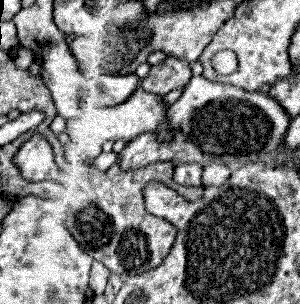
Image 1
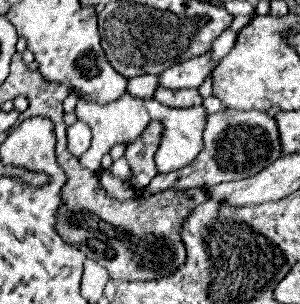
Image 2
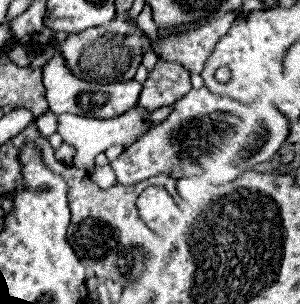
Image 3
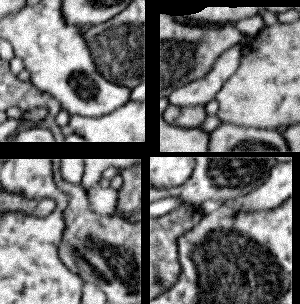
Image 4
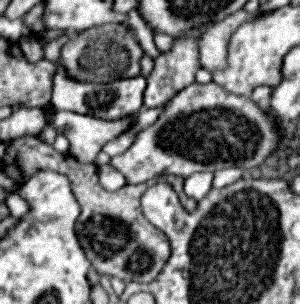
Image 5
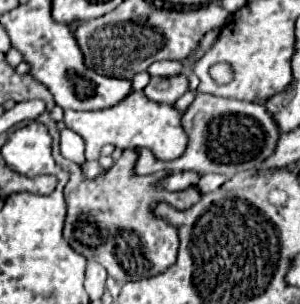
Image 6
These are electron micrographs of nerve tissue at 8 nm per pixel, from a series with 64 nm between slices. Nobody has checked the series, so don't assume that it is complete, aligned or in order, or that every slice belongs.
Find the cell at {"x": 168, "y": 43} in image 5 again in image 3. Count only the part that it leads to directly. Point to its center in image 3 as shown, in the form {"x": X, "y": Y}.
{"x": 145, "y": 22}

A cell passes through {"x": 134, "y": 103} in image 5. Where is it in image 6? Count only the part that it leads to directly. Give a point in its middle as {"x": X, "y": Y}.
{"x": 55, "y": 60}

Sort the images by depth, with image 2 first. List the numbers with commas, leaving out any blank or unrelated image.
2, 4, 6, 1, 3, 5

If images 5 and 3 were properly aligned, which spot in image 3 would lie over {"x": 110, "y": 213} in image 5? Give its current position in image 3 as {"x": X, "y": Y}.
{"x": 107, "y": 217}

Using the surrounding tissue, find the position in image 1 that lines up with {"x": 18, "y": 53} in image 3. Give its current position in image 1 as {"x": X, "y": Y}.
{"x": 26, "y": 52}

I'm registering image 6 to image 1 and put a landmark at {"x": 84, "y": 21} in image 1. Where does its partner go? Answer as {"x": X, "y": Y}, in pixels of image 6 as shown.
{"x": 84, "y": 11}

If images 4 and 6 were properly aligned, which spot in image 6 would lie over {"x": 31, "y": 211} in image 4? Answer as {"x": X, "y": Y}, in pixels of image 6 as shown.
{"x": 31, "y": 188}

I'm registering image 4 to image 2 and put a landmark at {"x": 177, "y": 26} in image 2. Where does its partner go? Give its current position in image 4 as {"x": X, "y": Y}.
{"x": 181, "y": 50}

